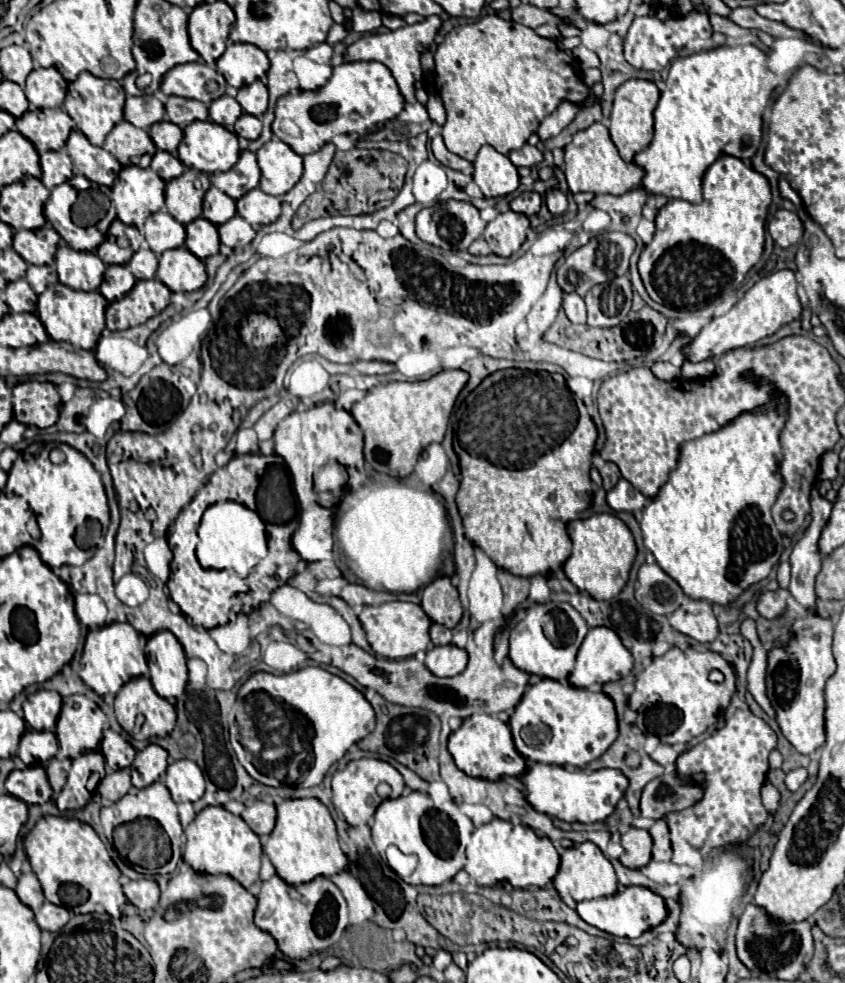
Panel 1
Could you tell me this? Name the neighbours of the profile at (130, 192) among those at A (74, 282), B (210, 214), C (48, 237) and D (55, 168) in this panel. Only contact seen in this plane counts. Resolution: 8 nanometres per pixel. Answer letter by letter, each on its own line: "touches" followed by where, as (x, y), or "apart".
A: apart
B: apart
C: apart
D: apart

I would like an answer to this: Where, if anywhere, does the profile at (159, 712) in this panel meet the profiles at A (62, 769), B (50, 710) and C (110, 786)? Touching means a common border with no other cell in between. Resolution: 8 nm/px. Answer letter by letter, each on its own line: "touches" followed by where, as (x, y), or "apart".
A: apart
B: apart
C: apart

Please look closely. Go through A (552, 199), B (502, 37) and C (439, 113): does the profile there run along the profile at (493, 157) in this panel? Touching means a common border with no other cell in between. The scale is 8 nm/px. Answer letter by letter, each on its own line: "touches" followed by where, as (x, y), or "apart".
A: apart
B: touches (493, 147)
C: apart

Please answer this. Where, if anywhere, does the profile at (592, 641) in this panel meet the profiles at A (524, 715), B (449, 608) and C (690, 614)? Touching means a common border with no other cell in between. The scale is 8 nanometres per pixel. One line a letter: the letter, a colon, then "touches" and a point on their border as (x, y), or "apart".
A: touches (580, 687)
B: apart
C: apart

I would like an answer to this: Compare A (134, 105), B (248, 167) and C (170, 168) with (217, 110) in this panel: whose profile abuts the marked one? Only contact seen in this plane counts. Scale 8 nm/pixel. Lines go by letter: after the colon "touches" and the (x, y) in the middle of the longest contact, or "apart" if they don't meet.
A: apart
B: apart
C: apart

